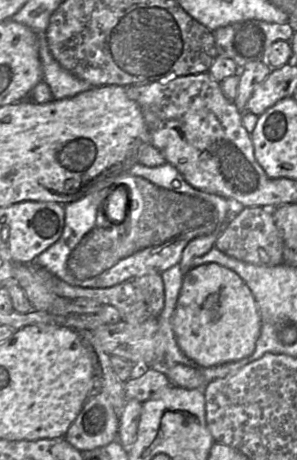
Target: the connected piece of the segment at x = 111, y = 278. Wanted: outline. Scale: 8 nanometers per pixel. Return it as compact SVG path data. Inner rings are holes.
M165 163L159 167L146 167L141 164L134 165L129 171L123 173L122 175L107 179L105 181L99 182L95 184L83 197L80 199L63 205L64 207L64 228L60 238L51 245L44 252L39 254L35 259L35 263L49 272L57 276L59 279L68 283L72 286L78 286L83 288L109 288L120 284L125 281L132 281L135 277L143 276L150 273L162 273L163 271L171 268L172 266L179 263L184 248L188 245L188 243L196 237L211 234L216 229L222 229L229 219L233 216L235 212L238 211L238 208L245 207L236 207L231 201L211 193L206 193L200 191L194 187L192 187L187 181L184 179L182 174L171 164ZM118 187L123 187L128 194L128 202L127 202L127 214L125 219L121 223L113 223L108 220L105 215L105 200L109 196L109 194Z

